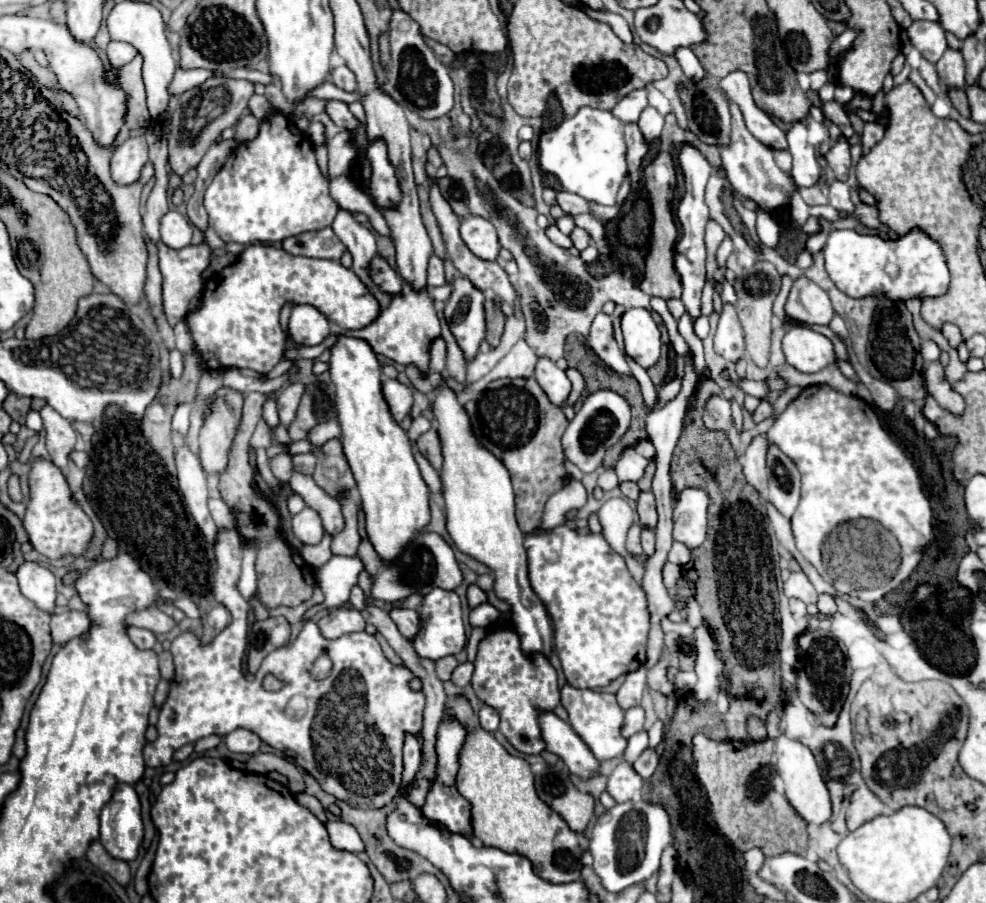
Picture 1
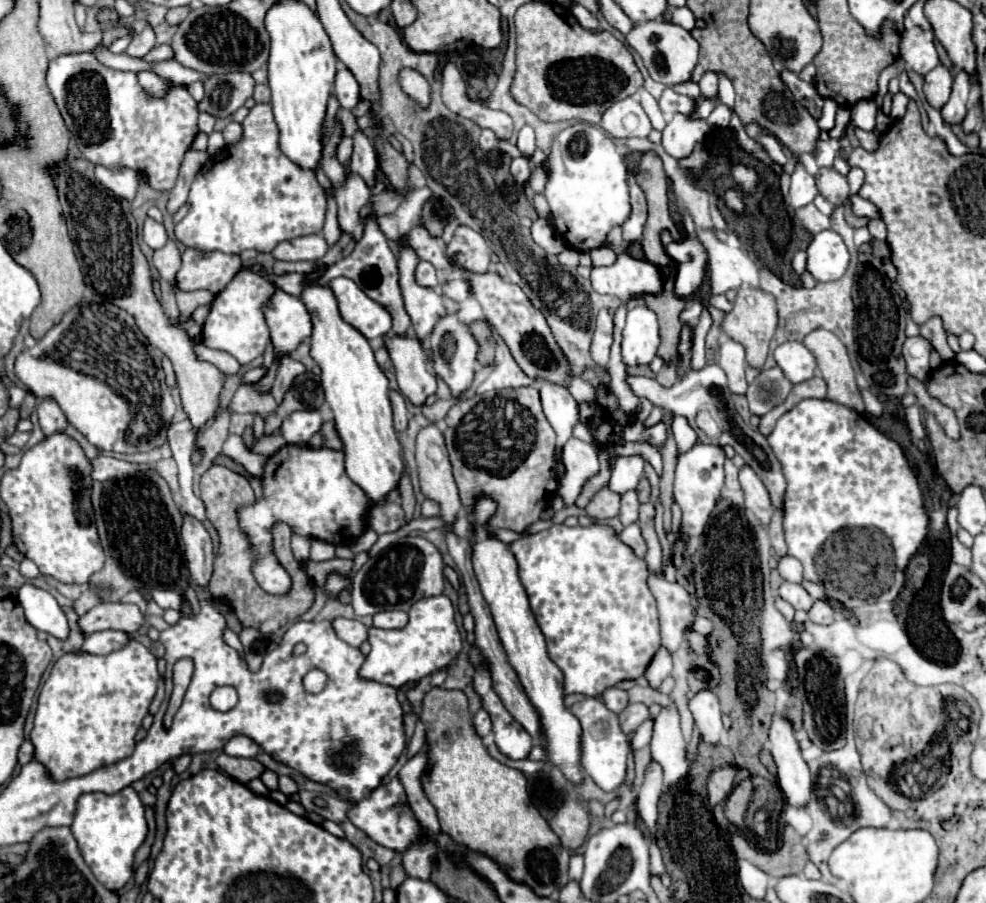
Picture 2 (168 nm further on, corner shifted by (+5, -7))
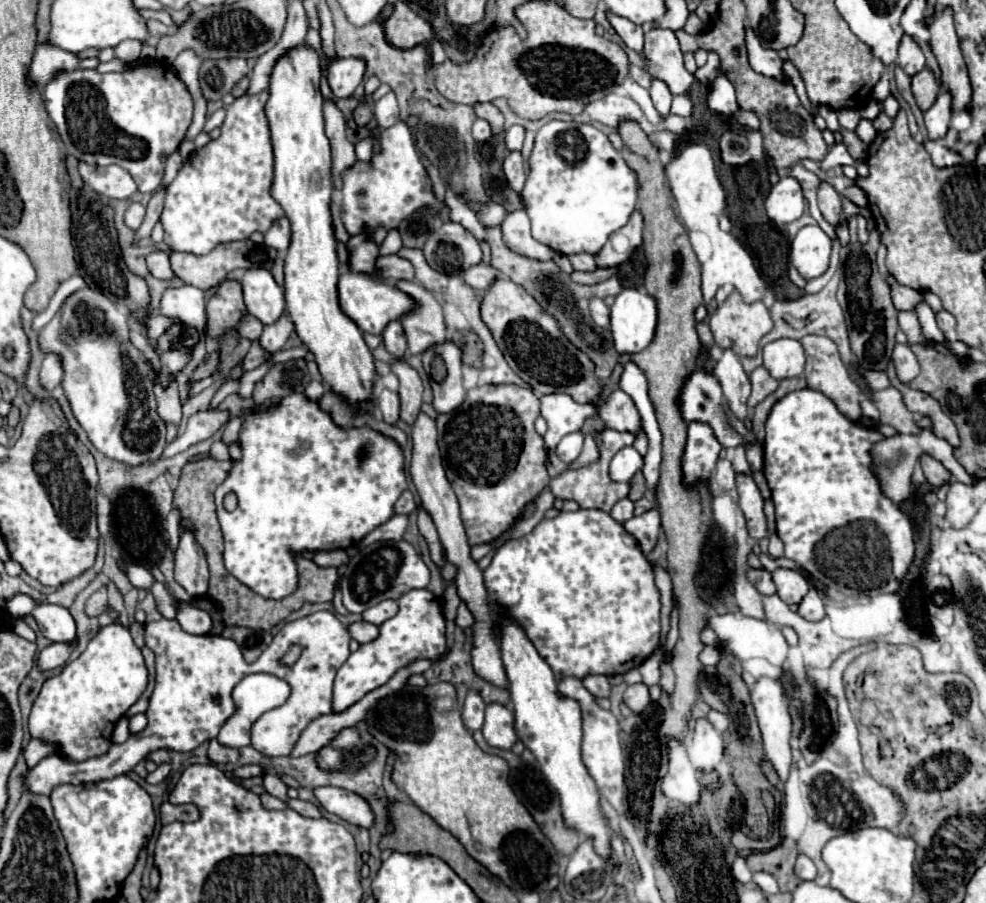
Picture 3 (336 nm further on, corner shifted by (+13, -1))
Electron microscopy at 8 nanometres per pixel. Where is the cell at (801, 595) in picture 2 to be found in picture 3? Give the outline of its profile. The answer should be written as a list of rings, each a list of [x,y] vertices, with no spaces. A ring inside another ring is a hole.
[[[775,569],[773,571],[773,583],[777,587],[777,595],[787,603],[799,603],[807,591],[809,591],[809,581],[801,571],[793,569]]]

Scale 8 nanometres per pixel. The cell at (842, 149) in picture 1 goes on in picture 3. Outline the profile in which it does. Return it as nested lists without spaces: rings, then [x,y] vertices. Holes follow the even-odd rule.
[[[821,183],[819,191],[817,191],[817,203],[819,203],[819,211],[823,215],[823,219],[837,227],[841,223],[841,197],[839,193],[829,185],[829,183]]]

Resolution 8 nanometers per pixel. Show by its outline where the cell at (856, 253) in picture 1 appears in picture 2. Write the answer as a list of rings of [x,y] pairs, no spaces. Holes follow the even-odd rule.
[[[827,229],[813,237],[807,247],[807,271],[817,281],[837,281],[849,267],[849,249],[841,235]]]

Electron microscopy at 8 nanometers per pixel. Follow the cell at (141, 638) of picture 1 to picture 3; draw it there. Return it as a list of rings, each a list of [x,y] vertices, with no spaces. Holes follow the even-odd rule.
[[[51,643],[49,647],[45,647],[39,657],[37,657],[37,667],[41,671],[53,671],[61,665],[65,665],[65,661],[69,659],[69,655],[73,653],[75,645],[63,645],[63,643]]]

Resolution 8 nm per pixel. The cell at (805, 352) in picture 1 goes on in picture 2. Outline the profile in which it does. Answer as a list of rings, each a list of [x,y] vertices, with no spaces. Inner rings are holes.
[[[799,341],[781,343],[775,349],[775,361],[791,383],[801,383],[801,381],[811,379],[817,367],[815,355]]]

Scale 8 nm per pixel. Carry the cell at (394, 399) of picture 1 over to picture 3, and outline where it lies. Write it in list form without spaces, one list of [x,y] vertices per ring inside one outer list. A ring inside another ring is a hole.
[[[381,389],[377,393],[377,407],[383,413],[383,419],[391,425],[395,425],[399,421],[399,395],[395,391],[389,389]]]

